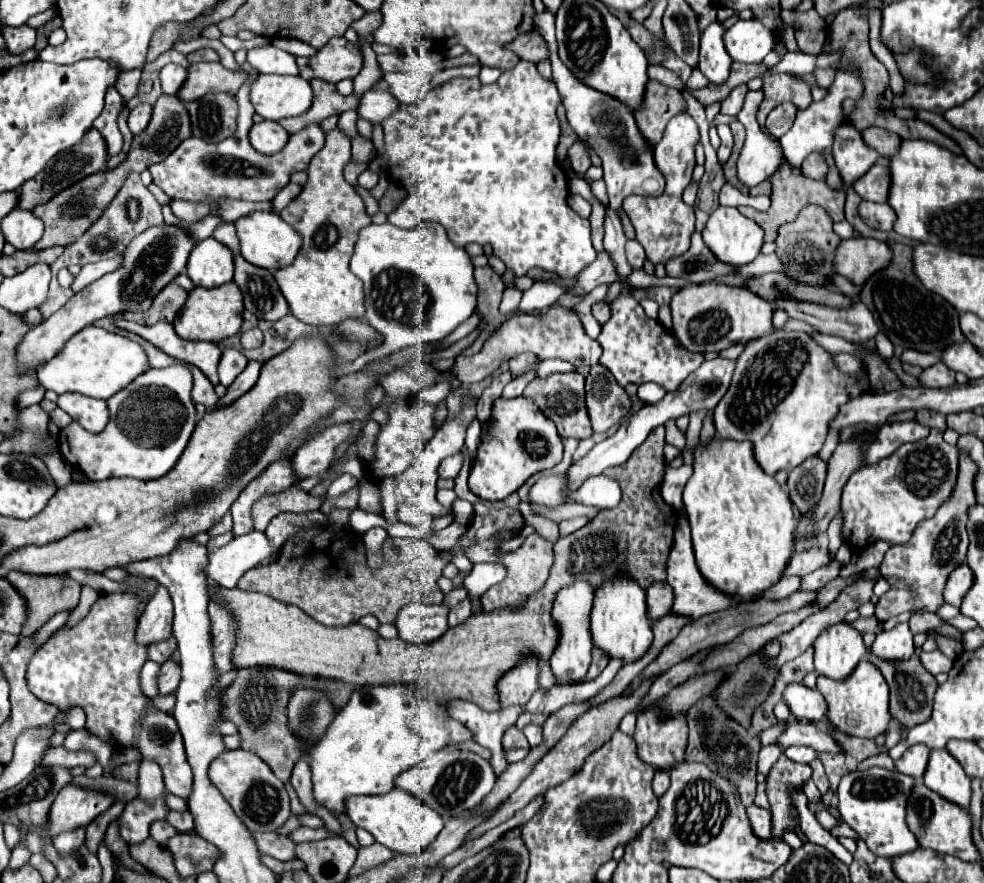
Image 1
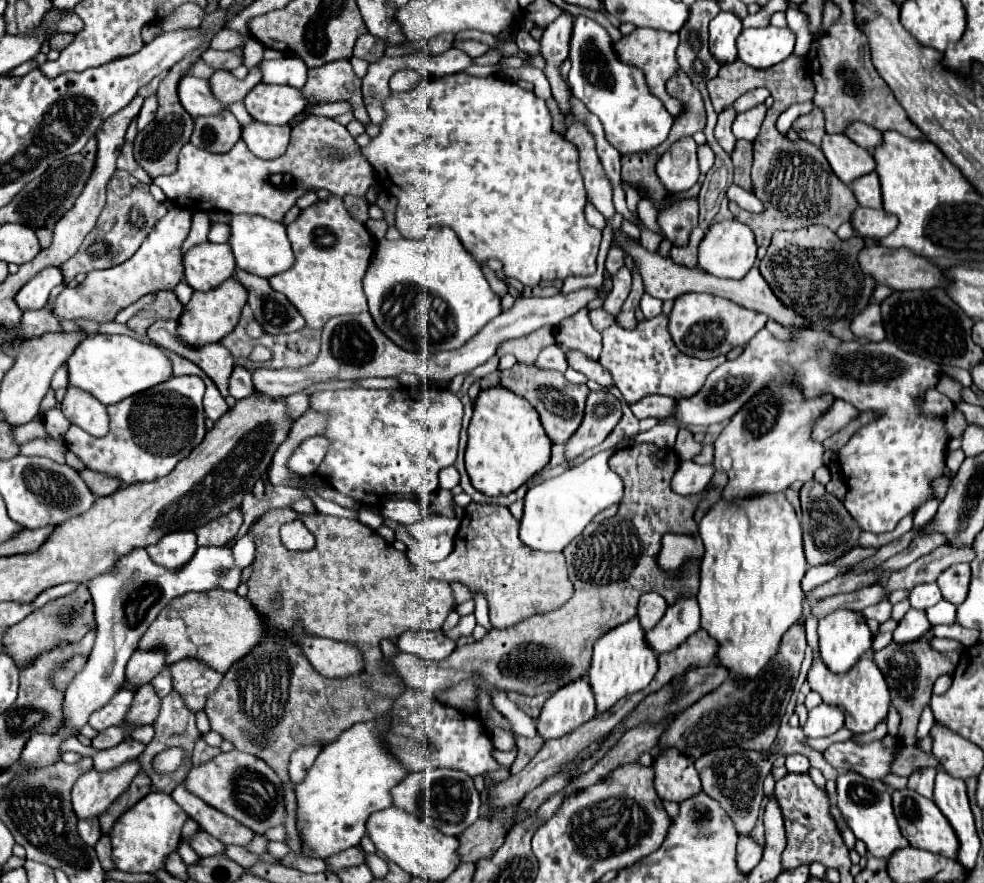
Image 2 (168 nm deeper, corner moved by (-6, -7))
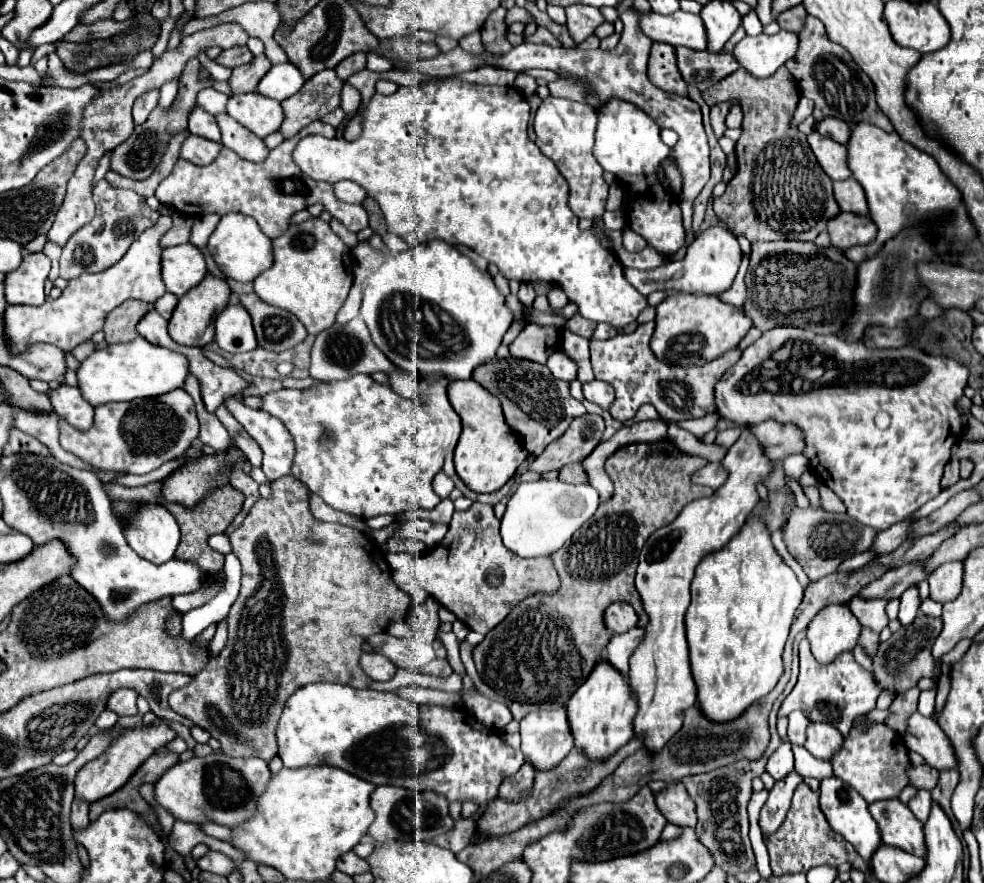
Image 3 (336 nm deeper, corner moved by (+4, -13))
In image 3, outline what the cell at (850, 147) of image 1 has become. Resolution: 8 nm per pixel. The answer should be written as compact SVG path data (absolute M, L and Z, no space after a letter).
M816 130L808 136L808 144L818 158L822 170L832 180L846 180L852 176L852 170L848 168L848 148L844 144L838 144L832 138L824 138Z

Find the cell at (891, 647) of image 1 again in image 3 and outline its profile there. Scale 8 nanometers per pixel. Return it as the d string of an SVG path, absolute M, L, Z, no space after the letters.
M910 586L910 588L900 596L900 614L898 614L900 624L902 624L902 626L912 624L914 618L918 616L918 608L920 608L918 590L916 590L916 586Z

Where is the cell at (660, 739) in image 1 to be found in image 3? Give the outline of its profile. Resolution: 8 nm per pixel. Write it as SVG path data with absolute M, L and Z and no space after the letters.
M682 782L668 784L664 790L654 794L656 806L662 812L662 816L678 826L696 826L696 812L694 802L688 796L688 790Z

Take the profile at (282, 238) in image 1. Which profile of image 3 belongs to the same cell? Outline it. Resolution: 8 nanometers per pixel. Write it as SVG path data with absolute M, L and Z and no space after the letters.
M244 214L222 216L216 230L208 240L208 252L220 266L220 270L238 282L252 282L274 264L272 240L258 228L258 224Z

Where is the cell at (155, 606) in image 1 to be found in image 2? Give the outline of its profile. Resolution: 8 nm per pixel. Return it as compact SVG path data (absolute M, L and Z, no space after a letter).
M136 650L126 666L126 682L134 688L152 682L152 678L166 666L164 652L142 652Z

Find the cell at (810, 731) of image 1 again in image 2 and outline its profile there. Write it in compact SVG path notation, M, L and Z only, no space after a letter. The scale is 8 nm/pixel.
M884 736L878 742L862 744L854 740L832 744L824 750L824 758L838 770L852 770L870 780L884 780L890 774L890 764L900 752L902 742L892 736Z

